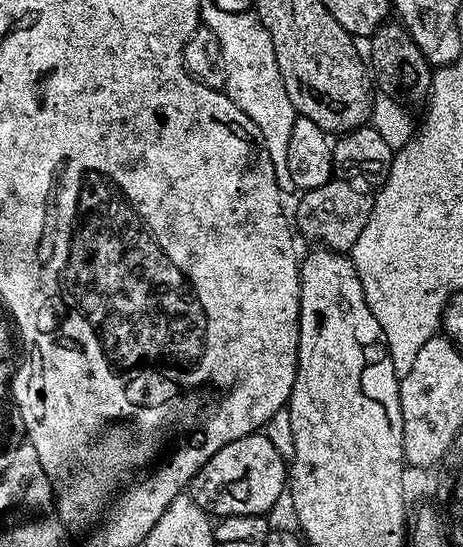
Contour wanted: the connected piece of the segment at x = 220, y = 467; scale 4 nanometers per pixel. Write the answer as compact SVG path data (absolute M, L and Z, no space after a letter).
M257 433L242 437L238 441L230 441L230 445L222 445L222 449L218 449L218 453L214 453L214 457L210 457L210 461L206 461L206 465L202 465L202 469L198 469L198 473L192 478L190 494L193 501L213 517L225 515L267 516L268 510L279 501L280 494L283 491L285 494L289 483L290 467L282 457L282 453L278 453L278 449L274 449L267 434Z

